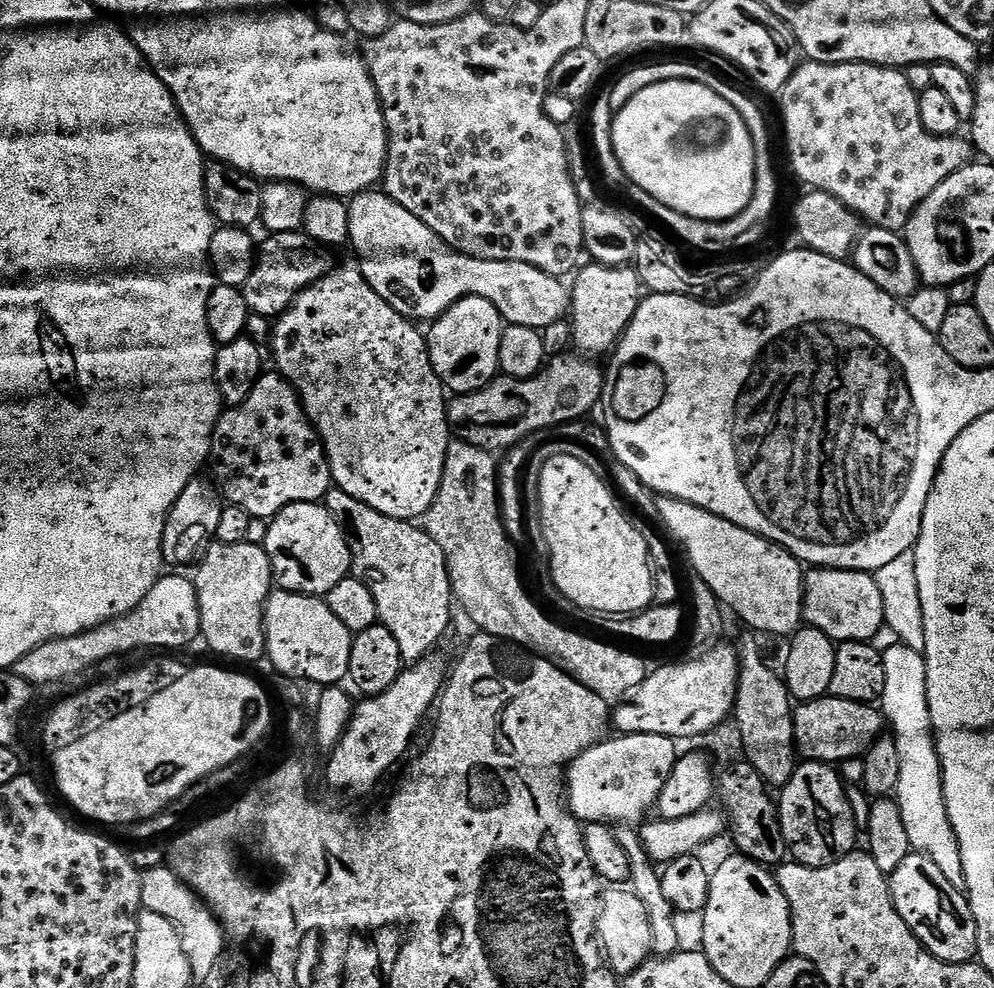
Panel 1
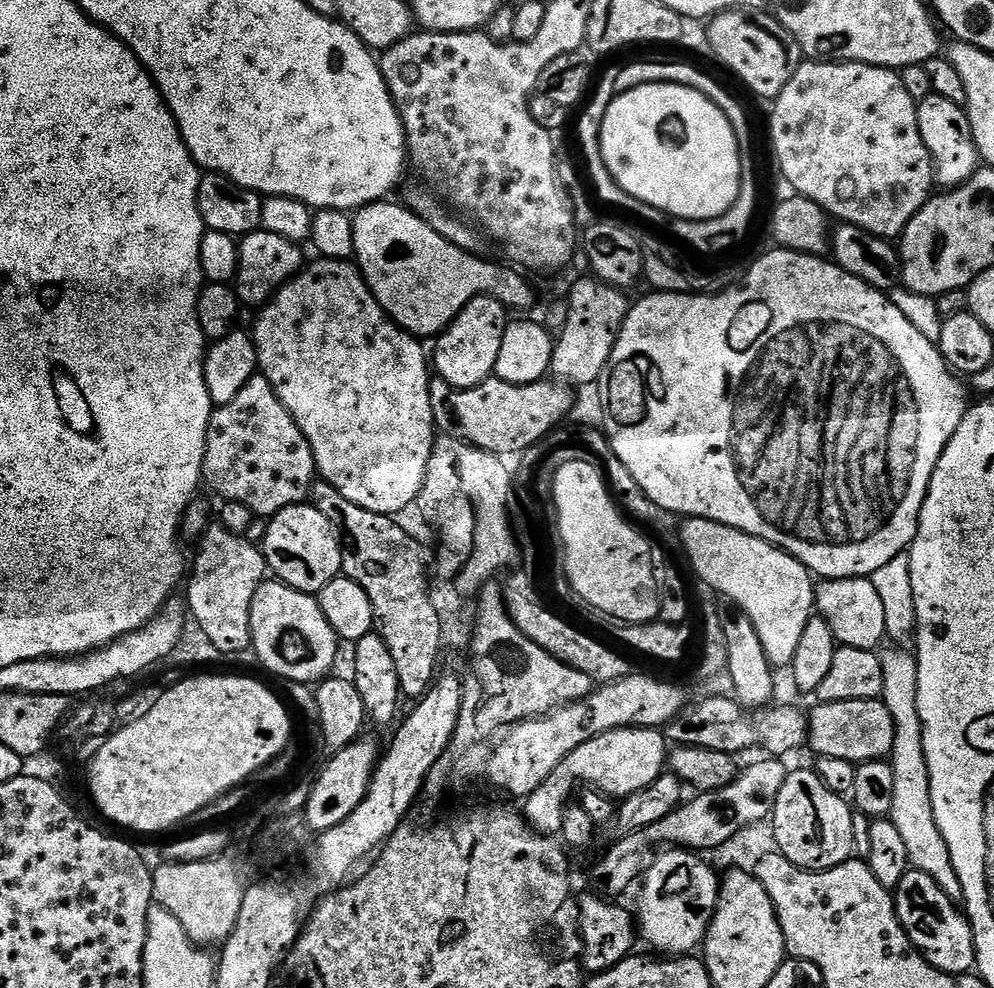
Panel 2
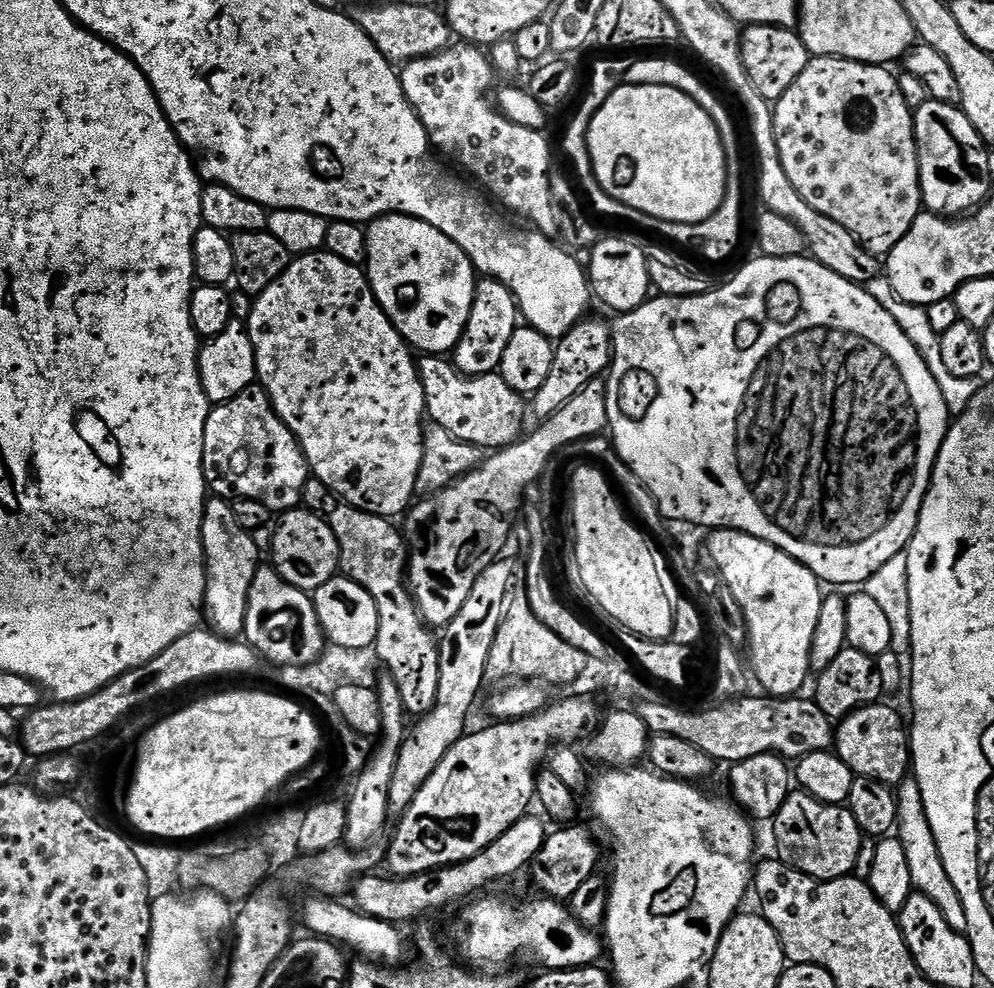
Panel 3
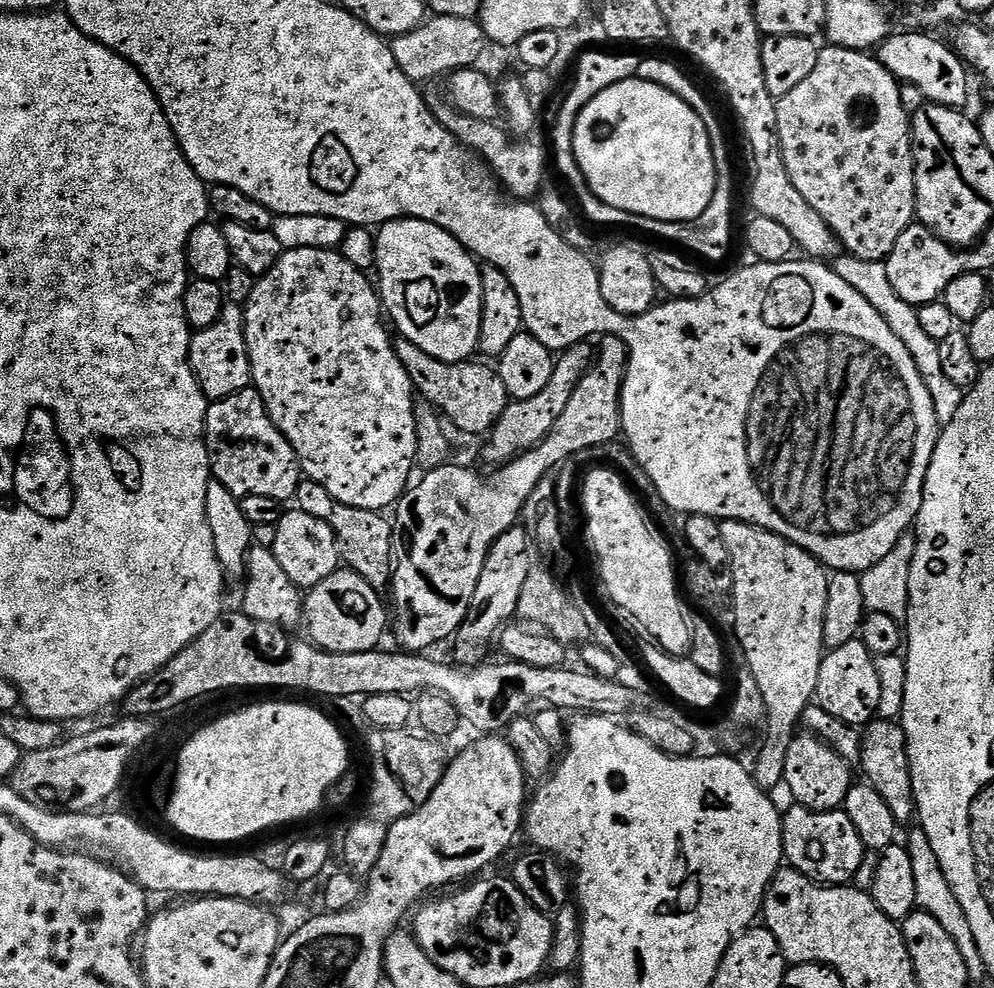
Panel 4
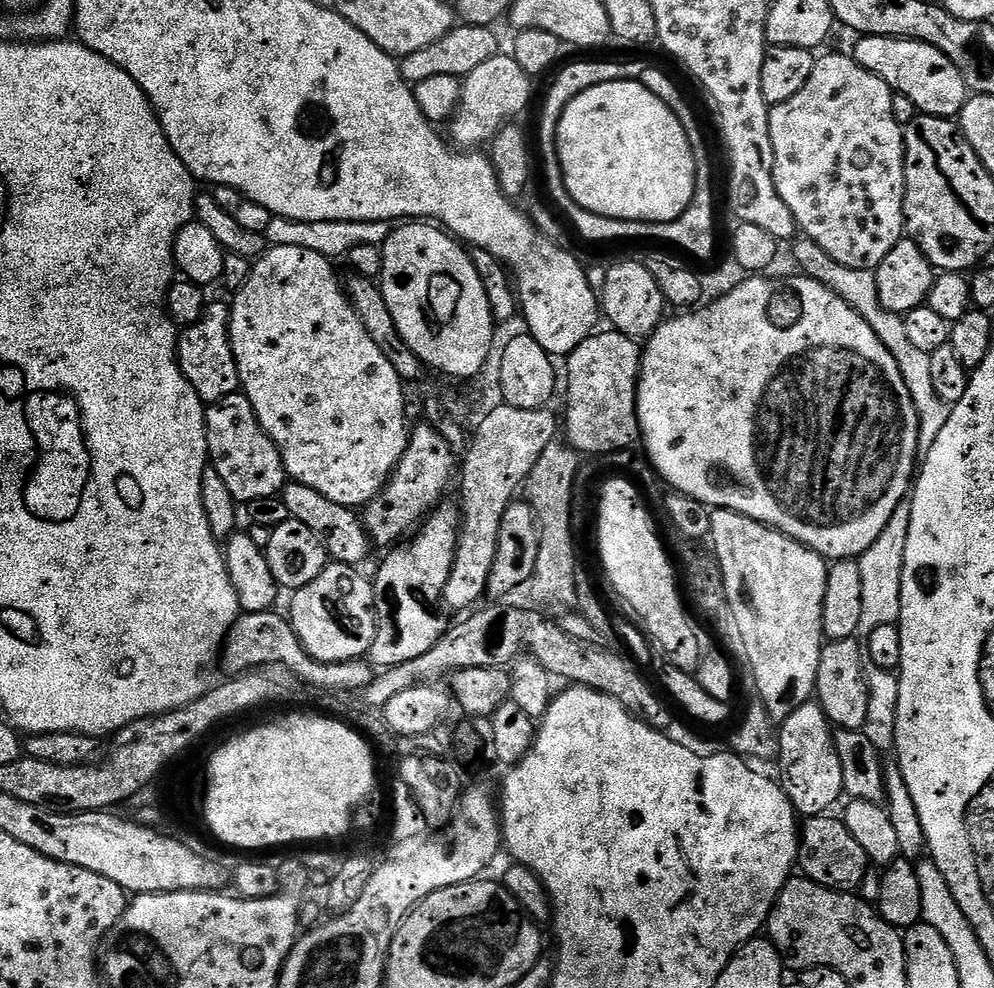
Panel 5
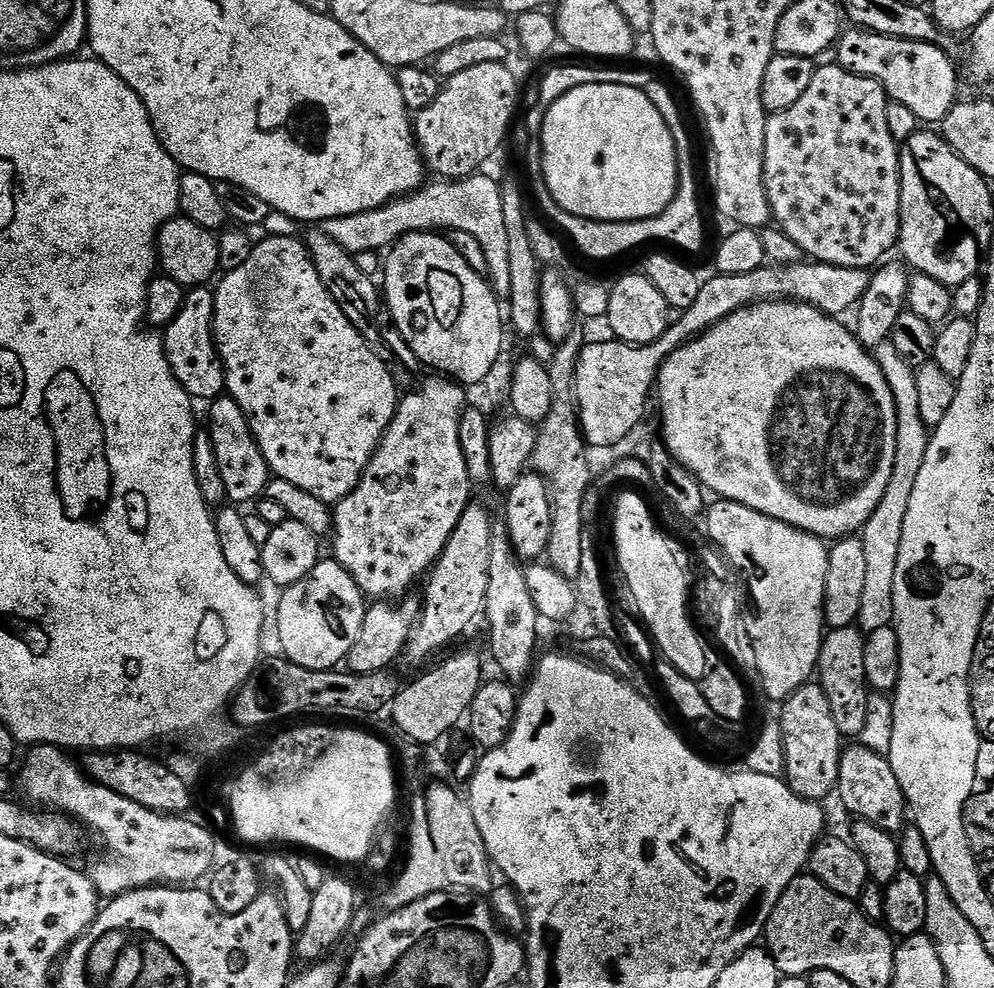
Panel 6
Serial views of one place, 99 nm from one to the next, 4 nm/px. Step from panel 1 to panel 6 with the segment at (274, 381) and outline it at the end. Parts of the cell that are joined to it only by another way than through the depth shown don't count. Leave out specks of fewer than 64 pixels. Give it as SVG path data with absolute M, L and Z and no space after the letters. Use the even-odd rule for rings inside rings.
M225 394L211 401L210 408L212 413L209 414L208 420L212 423L210 427L210 435L212 445L214 446L214 454L218 458L218 470L222 474L222 482L224 483L224 495L233 505L245 506L251 505L253 502L264 496L264 491L270 479L270 469L266 458L262 454L262 450L258 446L258 442L254 438L252 428L248 424L244 411L238 406L238 402L233 400L231 396Z

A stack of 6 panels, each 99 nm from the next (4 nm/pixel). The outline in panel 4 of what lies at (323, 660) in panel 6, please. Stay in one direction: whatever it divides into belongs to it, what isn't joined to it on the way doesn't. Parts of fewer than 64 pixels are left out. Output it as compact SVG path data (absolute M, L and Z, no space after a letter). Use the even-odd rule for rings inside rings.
M337 570L318 582L303 597L302 620L308 623L307 639L325 652L364 652L381 647L380 639L386 636L386 604L380 601L381 593L367 584L359 574L351 570Z

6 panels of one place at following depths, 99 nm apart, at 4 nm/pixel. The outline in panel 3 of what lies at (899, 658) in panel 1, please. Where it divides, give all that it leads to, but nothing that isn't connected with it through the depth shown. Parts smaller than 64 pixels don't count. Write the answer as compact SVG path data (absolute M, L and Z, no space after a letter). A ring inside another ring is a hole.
M915 778L903 780L895 794L898 814L894 832L902 842L902 850L906 850L913 889L930 898L930 902L942 910L942 918L946 918L954 931L967 933L966 910L958 890L954 890L954 882L950 882L950 874L946 874L946 866L942 866L942 854L938 854L938 842L934 842L934 830L930 830L930 818L926 818L926 806L922 806L922 790L918 790L918 782Z

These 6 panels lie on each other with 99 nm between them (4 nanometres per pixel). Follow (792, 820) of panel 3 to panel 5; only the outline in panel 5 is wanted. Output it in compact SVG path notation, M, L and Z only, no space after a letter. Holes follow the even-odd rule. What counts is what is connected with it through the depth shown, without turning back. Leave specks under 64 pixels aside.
M832 814L813 816L803 825L802 847L798 868L807 879L823 888L834 888L837 892L855 893L856 887L864 880L864 875L870 869L867 854L858 846L854 834L845 826L843 819L836 820Z

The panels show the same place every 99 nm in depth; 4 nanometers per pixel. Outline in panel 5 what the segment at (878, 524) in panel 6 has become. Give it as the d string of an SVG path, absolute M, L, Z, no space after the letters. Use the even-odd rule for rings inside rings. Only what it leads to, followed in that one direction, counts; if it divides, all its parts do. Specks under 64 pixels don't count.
M905 502L894 510L890 522L886 522L886 530L878 534L878 542L870 546L864 555L859 557L862 574L862 622L860 632L867 634L878 626L890 626L900 619L902 610L902 570L906 554L906 540L910 534L911 503Z

